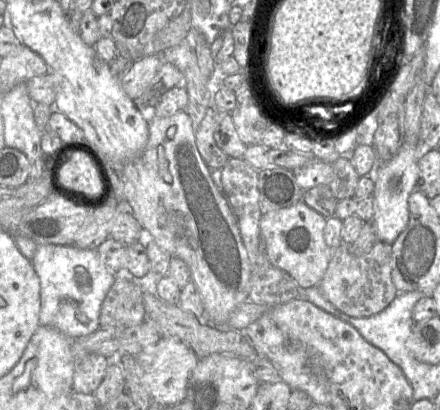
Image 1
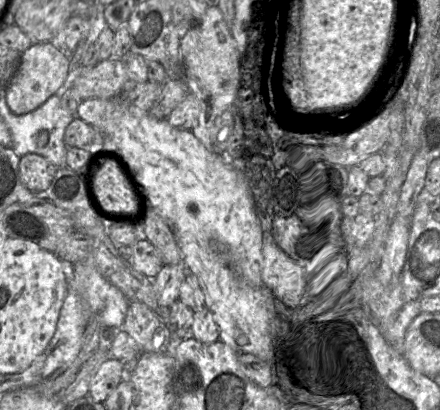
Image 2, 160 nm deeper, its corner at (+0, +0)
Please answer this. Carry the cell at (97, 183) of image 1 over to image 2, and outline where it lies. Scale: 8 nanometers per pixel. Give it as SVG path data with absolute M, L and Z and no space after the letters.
M107 160L102 164L94 177L94 191L105 209L140 215L141 207L135 189L117 162Z

